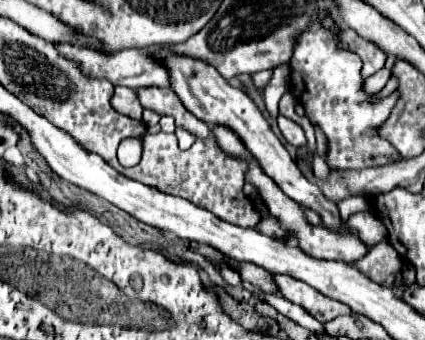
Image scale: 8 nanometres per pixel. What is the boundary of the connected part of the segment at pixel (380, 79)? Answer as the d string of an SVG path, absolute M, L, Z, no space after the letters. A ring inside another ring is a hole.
M379 70L377 74L373 74L373 76L369 76L365 82L363 82L363 92L367 92L367 94L375 94L375 92L379 92L385 84L387 84L387 80L389 80L389 70Z

